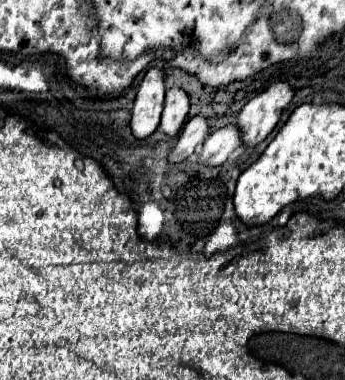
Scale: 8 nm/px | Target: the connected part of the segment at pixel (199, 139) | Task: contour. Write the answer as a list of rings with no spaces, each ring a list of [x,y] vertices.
[[[193,117],[185,123],[183,131],[179,133],[179,139],[175,143],[175,147],[169,153],[169,163],[181,163],[187,157],[191,157],[197,149],[197,145],[201,145],[209,135],[209,127],[207,127],[207,119],[205,117]]]

